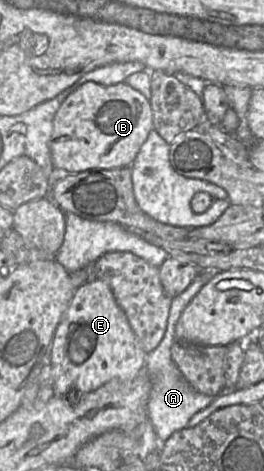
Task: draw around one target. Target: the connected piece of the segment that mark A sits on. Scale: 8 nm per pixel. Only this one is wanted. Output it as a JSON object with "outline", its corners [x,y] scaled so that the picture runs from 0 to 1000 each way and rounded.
{"outline":[[[769,571],[697,620],[652,635],[625,711],[606,730],[553,754],[549,788],[572,809],[557,883],[610,938],[625,938],[659,917],[708,907],[720,890],[814,847],[814,843],[750,832],[705,809],[648,760],[648,737],[667,724],[667,690],[697,658],[822,577],[830,573]]]}

